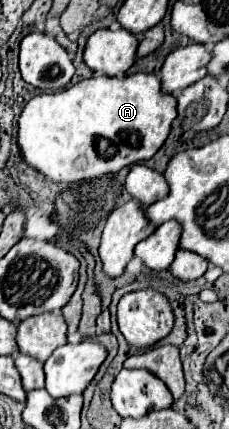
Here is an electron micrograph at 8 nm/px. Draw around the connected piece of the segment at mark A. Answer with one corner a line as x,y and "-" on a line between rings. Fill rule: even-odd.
132,73
118,77
90,77
62,91
32,97
18,119
18,147
26,165
44,177
52,179
54,183
74,183
118,173
126,165
150,159
166,141
174,119
176,99
162,91
156,75

